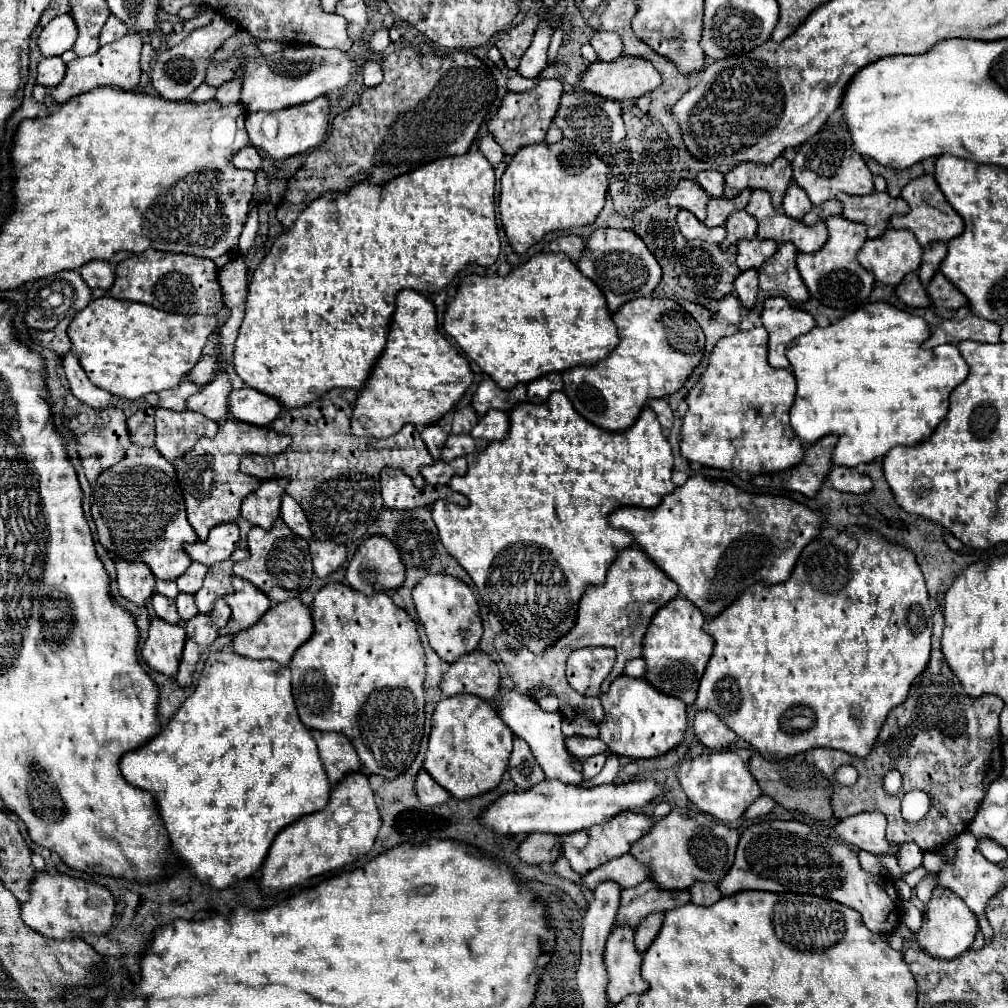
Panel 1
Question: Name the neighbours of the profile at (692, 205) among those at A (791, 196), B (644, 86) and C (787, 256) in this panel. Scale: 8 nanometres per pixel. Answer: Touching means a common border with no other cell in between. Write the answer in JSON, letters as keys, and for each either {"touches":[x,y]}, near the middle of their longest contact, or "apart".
{"A":"apart","B":"apart","C":"apart"}

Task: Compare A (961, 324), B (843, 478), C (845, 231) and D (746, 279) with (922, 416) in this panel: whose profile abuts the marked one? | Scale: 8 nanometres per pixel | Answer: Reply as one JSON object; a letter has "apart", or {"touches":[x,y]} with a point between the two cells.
{"A":{"touches":[936,346]},"B":{"touches":[845,466]},"C":{"touches":[858,307]},"D":"apart"}

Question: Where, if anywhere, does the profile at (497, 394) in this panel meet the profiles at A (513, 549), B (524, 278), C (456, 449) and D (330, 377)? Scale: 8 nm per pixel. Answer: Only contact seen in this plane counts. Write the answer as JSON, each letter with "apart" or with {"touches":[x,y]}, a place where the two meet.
{"A":{"touches":[515,404]},"B":{"touches":[502,386]},"C":"apart","D":"apart"}

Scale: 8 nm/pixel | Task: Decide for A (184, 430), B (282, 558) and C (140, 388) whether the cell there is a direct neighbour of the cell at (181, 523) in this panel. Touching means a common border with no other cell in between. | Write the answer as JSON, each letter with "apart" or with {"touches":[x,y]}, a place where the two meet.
{"A":{"touches":[163,455]},"B":"apart","C":"apart"}

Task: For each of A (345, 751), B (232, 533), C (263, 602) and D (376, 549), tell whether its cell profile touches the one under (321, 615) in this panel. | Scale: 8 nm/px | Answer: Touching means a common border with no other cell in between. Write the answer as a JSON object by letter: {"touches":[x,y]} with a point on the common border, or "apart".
{"A":{"touches":[346,737]},"B":"apart","C":"apart","D":{"touches":[362,591]}}

